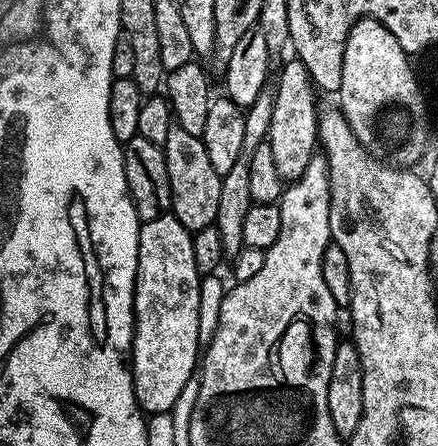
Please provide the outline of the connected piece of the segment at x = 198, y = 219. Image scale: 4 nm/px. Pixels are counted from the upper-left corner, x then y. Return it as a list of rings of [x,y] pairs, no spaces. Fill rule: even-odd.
[[[173,127],[167,134],[165,143],[167,158],[167,178],[171,178],[171,215],[179,218],[188,232],[198,232],[216,225],[219,214],[219,190],[221,176],[211,166],[211,158],[207,158],[207,150],[199,136],[187,134],[187,130]]]

